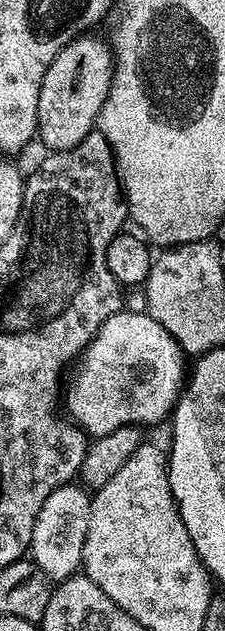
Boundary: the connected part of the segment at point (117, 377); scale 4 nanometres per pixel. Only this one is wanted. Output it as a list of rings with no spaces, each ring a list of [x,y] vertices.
[[[121,310],[114,313],[96,331],[96,336],[79,357],[76,368],[76,384],[68,388],[67,415],[78,425],[81,432],[97,438],[110,434],[124,425],[145,426],[160,424],[169,419],[176,400],[186,387],[186,354],[180,344],[147,311]]]

